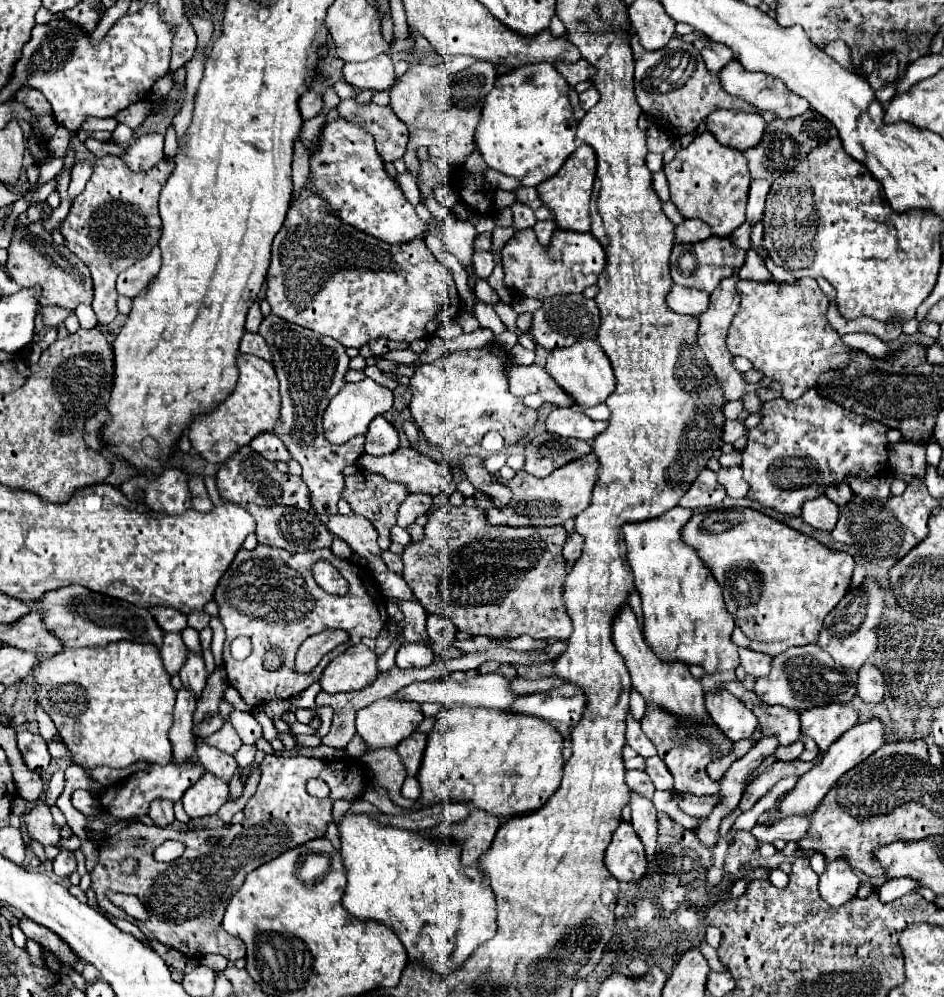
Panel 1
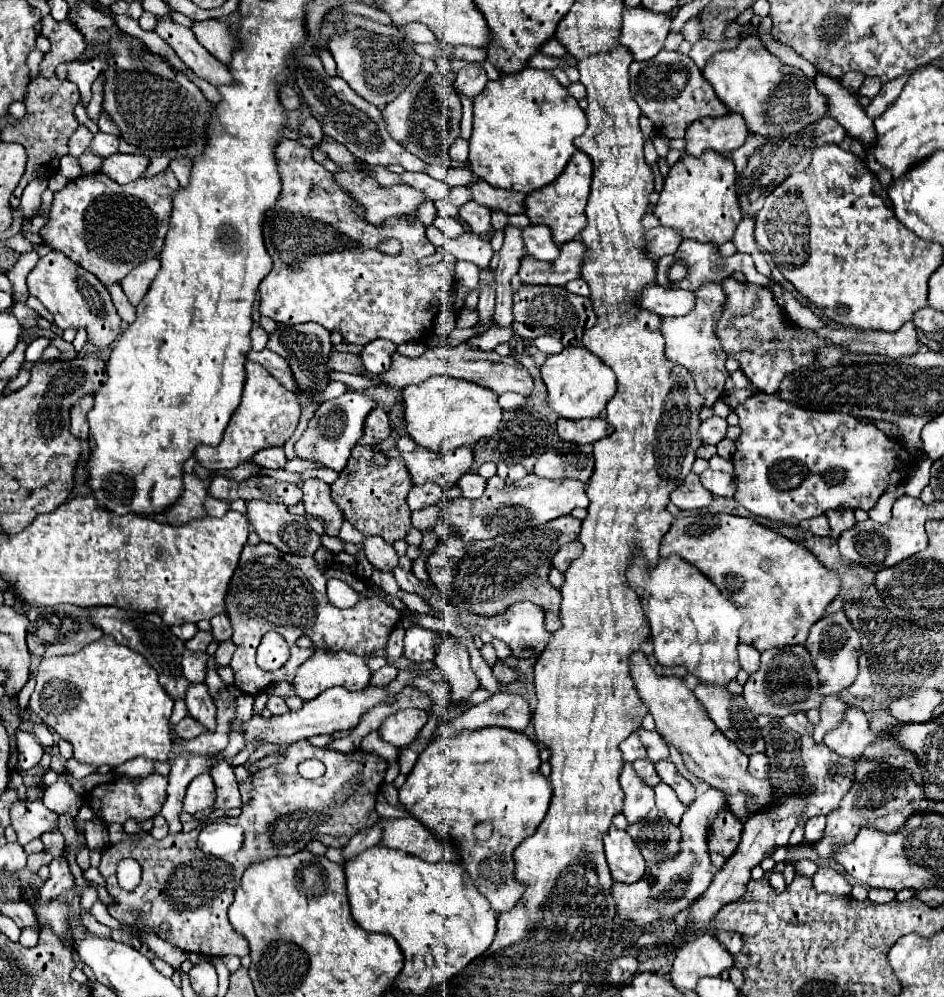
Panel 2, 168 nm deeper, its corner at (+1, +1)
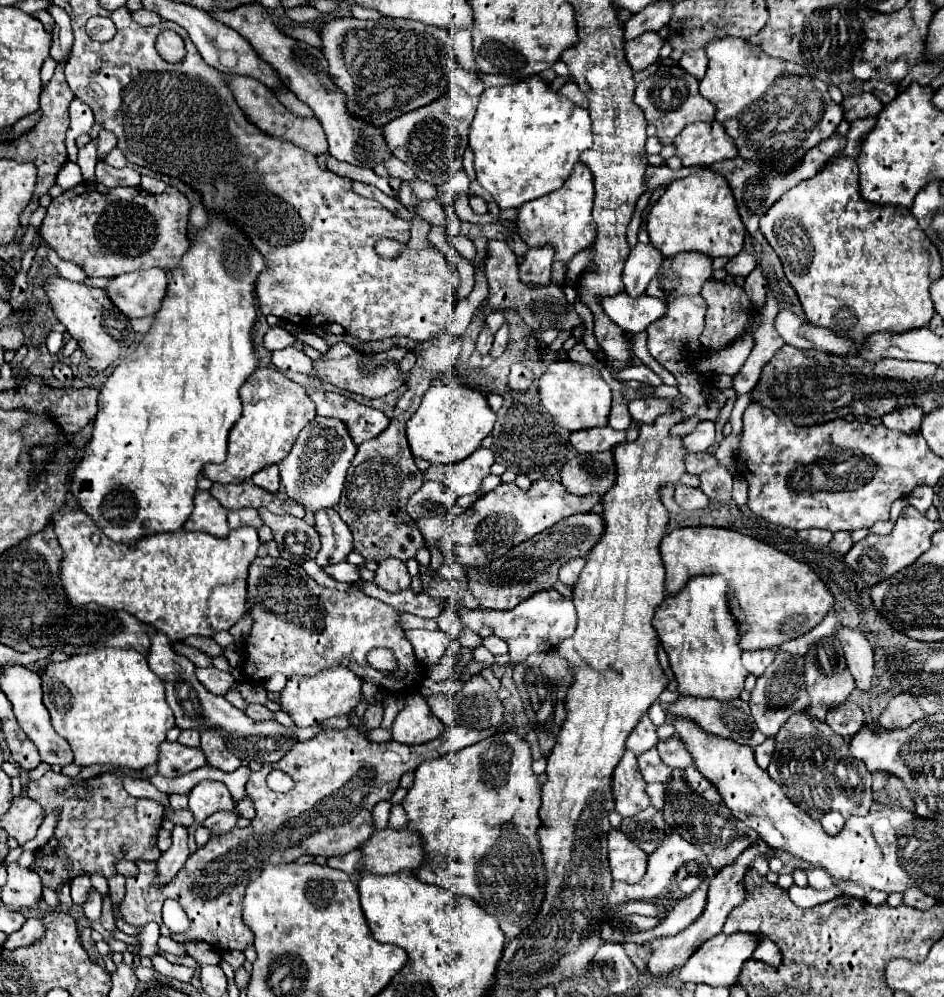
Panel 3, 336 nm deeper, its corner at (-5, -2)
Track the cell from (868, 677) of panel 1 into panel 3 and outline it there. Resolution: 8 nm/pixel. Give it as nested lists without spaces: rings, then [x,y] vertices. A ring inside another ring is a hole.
[[[840,626],[834,636],[840,640],[848,670],[852,672],[856,680],[856,688],[870,690],[870,682],[874,676],[874,658],[872,658],[872,646],[864,638],[862,632],[850,630],[846,626]]]

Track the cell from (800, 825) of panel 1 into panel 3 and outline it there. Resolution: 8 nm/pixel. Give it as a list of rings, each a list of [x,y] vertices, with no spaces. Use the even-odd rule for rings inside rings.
[[[828,812],[828,814],[824,814],[824,818],[822,818],[822,828],[824,828],[824,832],[830,834],[830,836],[838,834],[838,832],[844,828],[844,818],[842,818],[842,814],[840,814],[840,812]]]

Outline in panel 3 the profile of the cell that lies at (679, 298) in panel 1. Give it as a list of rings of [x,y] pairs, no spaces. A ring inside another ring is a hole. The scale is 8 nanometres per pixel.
[[[620,292],[616,296],[600,298],[598,304],[608,314],[608,318],[620,326],[622,330],[628,330],[632,334],[646,330],[650,322],[660,318],[666,310],[666,302],[660,302],[658,298],[650,298],[642,294],[640,298],[630,298],[628,294]]]

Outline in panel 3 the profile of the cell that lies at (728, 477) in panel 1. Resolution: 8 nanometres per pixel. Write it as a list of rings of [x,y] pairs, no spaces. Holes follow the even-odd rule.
[[[714,466],[700,474],[700,490],[716,502],[728,502],[732,498],[734,474],[726,466]]]

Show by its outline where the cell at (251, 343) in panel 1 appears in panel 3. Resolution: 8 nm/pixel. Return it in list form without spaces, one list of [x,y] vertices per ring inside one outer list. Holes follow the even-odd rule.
[[[306,388],[306,392],[314,400],[316,412],[320,416],[340,418],[348,426],[354,444],[362,444],[370,438],[376,438],[390,424],[384,412],[362,406],[342,394],[332,394],[332,392],[312,390],[312,388]]]

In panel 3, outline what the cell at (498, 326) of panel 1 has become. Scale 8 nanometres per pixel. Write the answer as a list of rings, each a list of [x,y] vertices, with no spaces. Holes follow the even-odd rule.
[[[446,206],[444,210],[446,210],[447,217],[445,226],[446,234],[451,237],[459,235],[461,229],[461,220],[458,218],[458,214],[454,212],[454,208],[452,208],[452,206]]]

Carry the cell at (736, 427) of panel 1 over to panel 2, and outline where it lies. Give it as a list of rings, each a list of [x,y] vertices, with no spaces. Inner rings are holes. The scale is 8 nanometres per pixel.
[[[716,415],[702,421],[702,425],[700,425],[700,437],[708,445],[718,445],[722,439],[726,439],[726,431],[728,431],[726,419],[716,417]]]

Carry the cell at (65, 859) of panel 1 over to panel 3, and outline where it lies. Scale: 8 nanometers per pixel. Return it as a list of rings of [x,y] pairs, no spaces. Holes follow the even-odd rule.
[[[40,916],[28,918],[18,932],[14,932],[14,934],[10,934],[10,936],[6,938],[6,942],[2,944],[2,948],[14,950],[14,948],[20,948],[20,946],[30,946],[30,944],[34,944],[36,940],[40,940],[42,934],[44,934],[42,918],[40,918]]]

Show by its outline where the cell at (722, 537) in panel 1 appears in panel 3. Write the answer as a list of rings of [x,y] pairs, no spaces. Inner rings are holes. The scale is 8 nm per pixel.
[[[678,528],[662,538],[666,594],[678,594],[694,576],[720,574],[728,582],[728,606],[736,618],[742,650],[780,646],[818,626],[834,604],[834,596],[818,574],[776,548],[726,528]]]

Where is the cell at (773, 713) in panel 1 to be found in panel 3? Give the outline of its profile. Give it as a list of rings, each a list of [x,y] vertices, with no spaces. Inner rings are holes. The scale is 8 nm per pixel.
[[[804,714],[788,718],[776,734],[776,752],[768,774],[798,808],[816,820],[830,810],[838,810],[844,818],[866,816],[874,802],[872,776],[864,762],[850,754],[848,740],[838,736],[828,724],[812,722],[812,718],[804,718]]]

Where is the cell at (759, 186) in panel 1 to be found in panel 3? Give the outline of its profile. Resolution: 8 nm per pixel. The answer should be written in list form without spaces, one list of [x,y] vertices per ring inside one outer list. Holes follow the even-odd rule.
[[[742,250],[736,258],[730,258],[728,264],[724,266],[724,270],[730,274],[730,276],[748,276],[752,270],[756,268],[756,260],[752,254],[748,254],[746,250]]]

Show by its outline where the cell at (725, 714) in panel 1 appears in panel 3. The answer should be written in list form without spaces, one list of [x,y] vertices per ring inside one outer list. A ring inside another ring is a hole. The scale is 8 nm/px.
[[[678,698],[674,704],[670,704],[666,708],[666,712],[676,718],[692,720],[708,734],[730,738],[730,740],[746,744],[750,748],[756,748],[758,744],[762,744],[766,740],[766,736],[760,734],[760,730],[756,730],[756,724],[752,722],[748,702],[742,702],[740,698],[736,698],[734,702],[716,702],[716,700],[708,700],[708,698]]]

